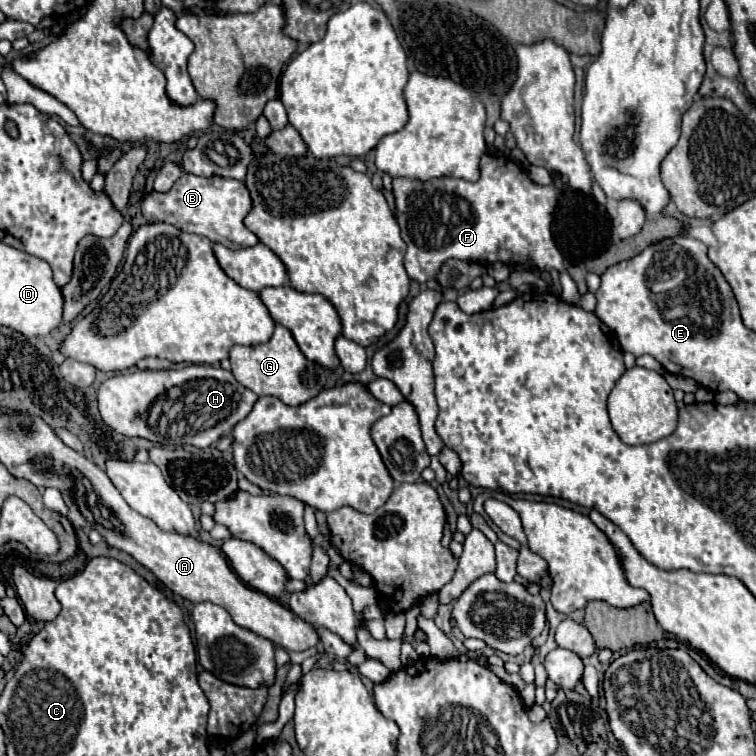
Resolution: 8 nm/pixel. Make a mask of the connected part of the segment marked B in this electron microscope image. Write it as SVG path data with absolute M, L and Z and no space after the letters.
M190 173L188 177L180 177L174 183L174 187L166 193L160 191L144 193L140 203L140 211L144 219L148 219L150 223L170 223L186 233L204 235L210 241L222 243L230 249L240 249L258 243L258 237L250 233L242 223L250 207L252 201L242 181L222 177L198 177Z

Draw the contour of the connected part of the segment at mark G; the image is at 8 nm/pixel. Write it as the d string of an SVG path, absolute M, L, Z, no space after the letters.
M276 325L276 331L268 343L254 347L234 345L230 351L230 365L238 383L256 395L278 397L286 405L302 405L322 389L320 383L324 377L324 367L308 361L298 349L292 333L282 325Z

